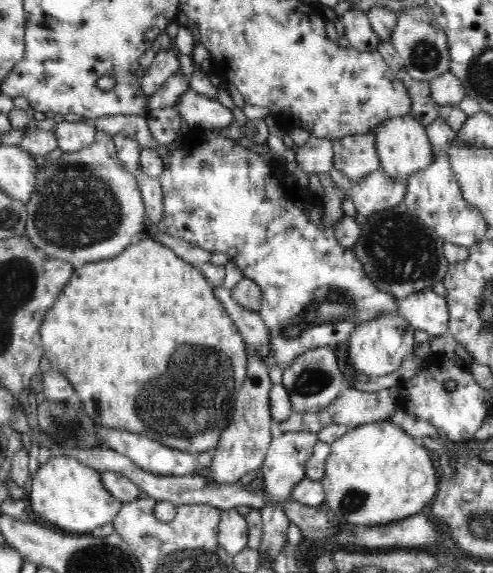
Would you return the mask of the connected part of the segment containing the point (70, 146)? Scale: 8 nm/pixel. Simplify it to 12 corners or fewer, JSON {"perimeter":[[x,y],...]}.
{"perimeter":[[86,119],[56,123],[59,149],[77,153],[95,141],[96,127]]}

